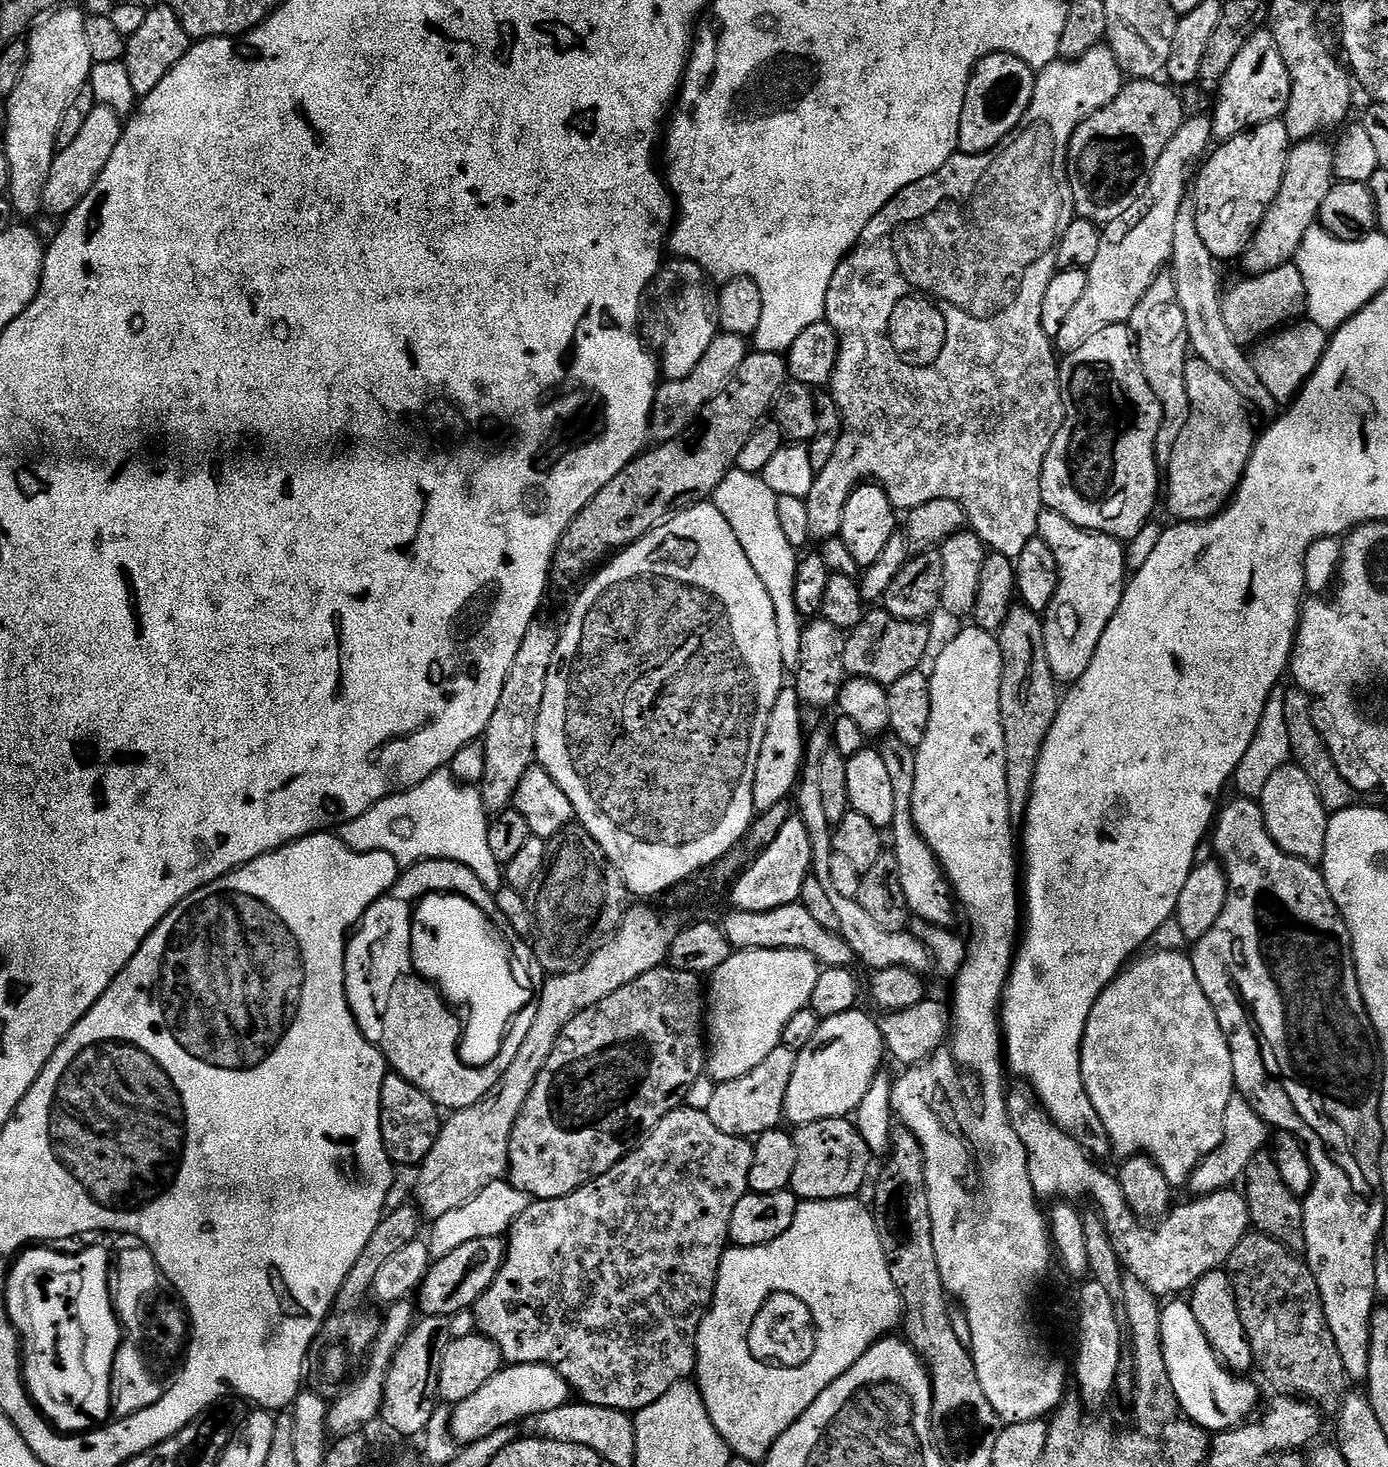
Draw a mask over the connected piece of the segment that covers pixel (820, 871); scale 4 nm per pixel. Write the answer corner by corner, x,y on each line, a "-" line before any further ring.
816,728
807,735
805,741
805,757
801,767
801,775
798,779
796,787
796,795
798,794
798,802
796,801
796,810
799,819
806,826
807,833
810,834
811,844
811,875
814,876
821,887
825,889
825,893
829,897
833,911
837,913
839,934
843,937
847,945
855,952
856,960
864,962
870,969
876,971
878,969
888,969
903,967
907,970
915,972
917,975
924,976
926,972
933,971
933,959
927,946
920,942
908,930
903,932
888,932
882,930
878,922
862,909
860,903
856,900
849,900
839,894
831,881
831,859
835,855
833,846
832,833
833,825
830,824
829,818
823,811
823,799
821,793
821,776
819,769
822,757
831,748
831,731
827,728

